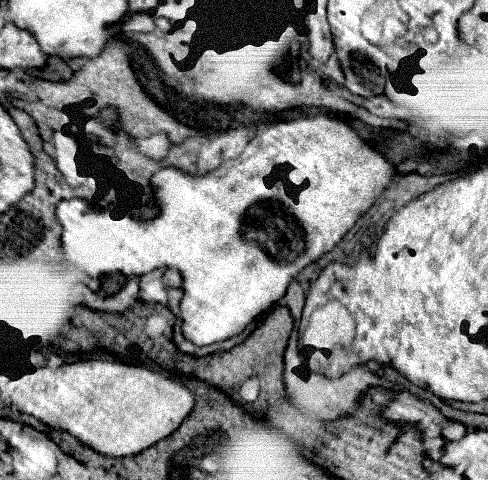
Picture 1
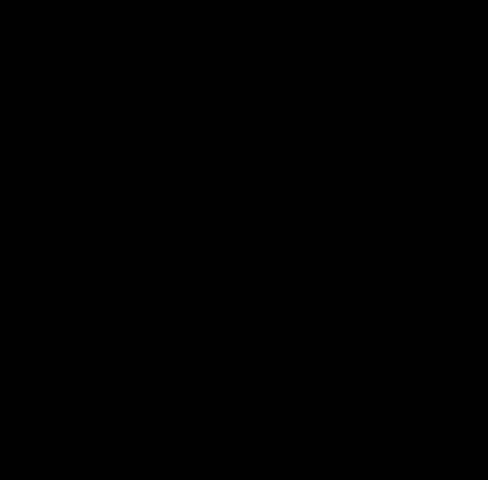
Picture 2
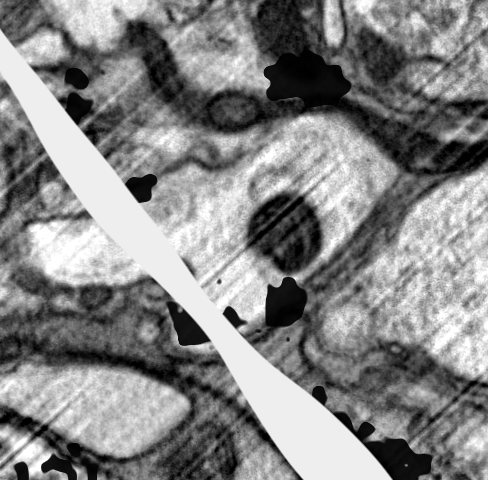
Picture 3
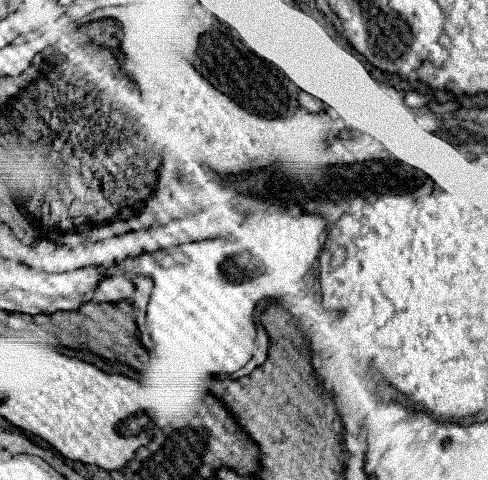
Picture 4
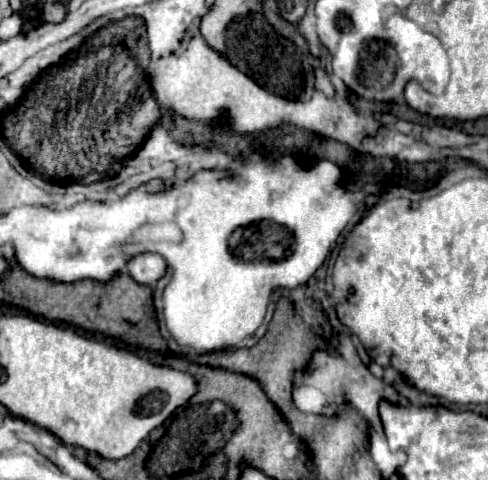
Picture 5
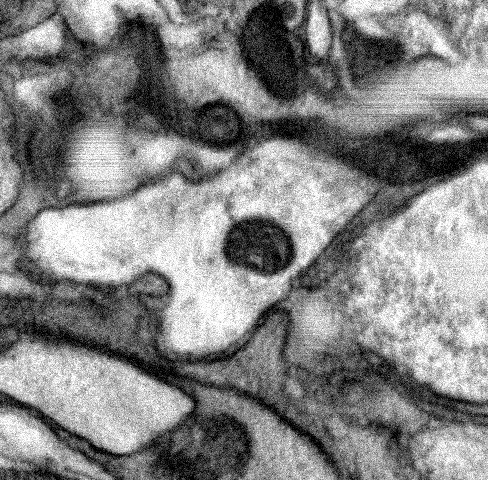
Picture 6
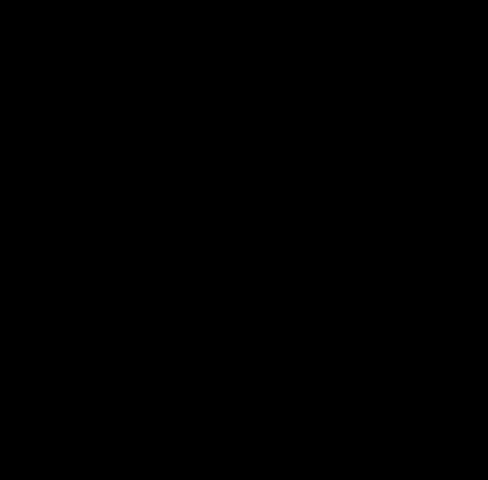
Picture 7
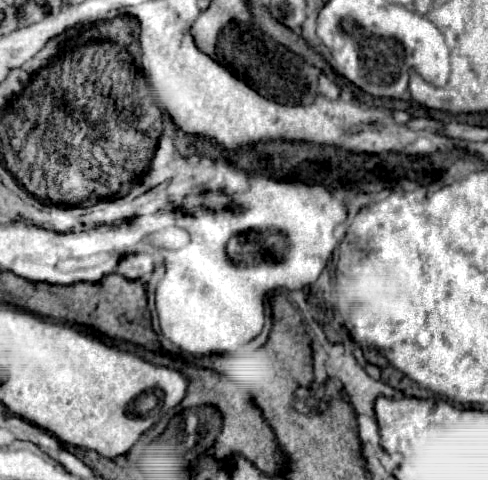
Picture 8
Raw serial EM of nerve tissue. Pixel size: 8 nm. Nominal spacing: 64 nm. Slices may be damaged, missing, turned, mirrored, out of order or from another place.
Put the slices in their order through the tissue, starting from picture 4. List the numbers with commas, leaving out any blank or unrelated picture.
4, 8, 5, 6, 3, 1

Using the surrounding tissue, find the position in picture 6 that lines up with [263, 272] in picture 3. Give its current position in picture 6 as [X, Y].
[244, 278]

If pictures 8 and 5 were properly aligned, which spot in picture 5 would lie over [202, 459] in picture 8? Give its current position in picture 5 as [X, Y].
[204, 457]

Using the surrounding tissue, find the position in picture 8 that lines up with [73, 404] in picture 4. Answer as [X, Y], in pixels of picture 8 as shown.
[74, 388]

